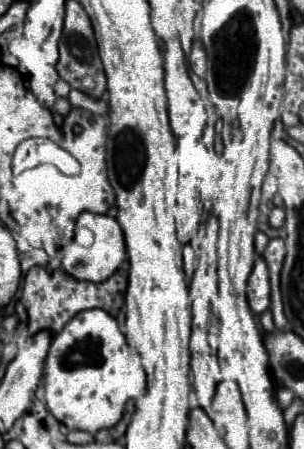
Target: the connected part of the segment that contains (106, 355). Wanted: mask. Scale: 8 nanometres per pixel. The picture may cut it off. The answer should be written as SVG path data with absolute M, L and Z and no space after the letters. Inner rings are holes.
M86 310L74 316L66 328L52 340L46 356L46 406L50 414L62 422L68 430L98 432L102 428L112 428L124 412L130 398L138 396L146 388L146 374L142 372L138 356L132 356L126 348L126 338L120 332L116 320L102 310Z

